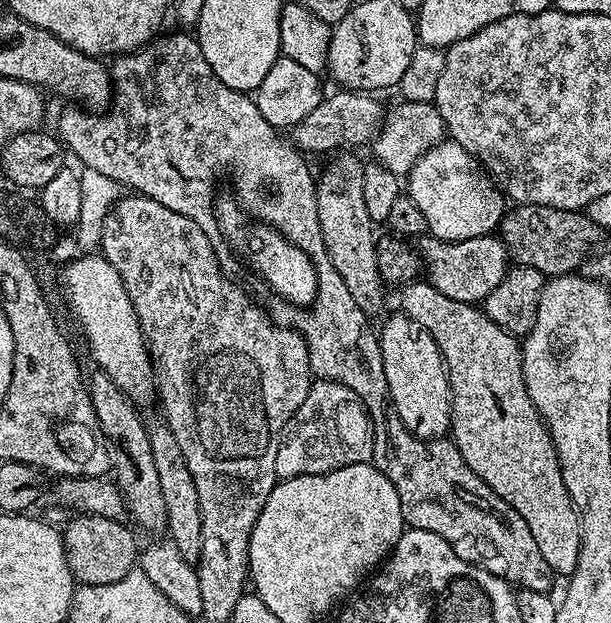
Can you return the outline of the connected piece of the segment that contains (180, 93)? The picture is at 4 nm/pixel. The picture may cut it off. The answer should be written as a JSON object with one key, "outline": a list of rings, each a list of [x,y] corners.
{"outline":[[[192,33],[164,34],[154,37],[153,41],[146,42],[138,50],[112,59],[113,101],[104,112],[94,112],[76,104],[66,105],[55,127],[66,151],[72,157],[74,154],[84,169],[111,176],[111,180],[120,183],[123,188],[146,194],[151,200],[159,200],[163,208],[171,208],[171,212],[179,212],[195,220],[195,224],[203,228],[203,236],[211,240],[214,248],[221,246],[223,235],[215,213],[213,181],[224,166],[233,166],[233,186],[237,189],[235,197],[241,209],[250,219],[264,222],[280,232],[311,260],[317,273],[317,294],[308,307],[309,315],[305,318],[303,329],[305,343],[309,345],[309,369],[318,379],[341,382],[361,398],[365,411],[369,413],[369,421],[373,424],[371,464],[383,472],[383,476],[391,480],[395,492],[399,492],[399,508],[403,512],[406,527],[435,532],[454,544],[460,543],[464,534],[486,538],[493,545],[494,552],[501,557],[505,565],[504,577],[510,583],[540,594],[549,594],[555,575],[547,560],[543,560],[539,544],[535,544],[531,528],[527,528],[527,520],[523,520],[523,516],[519,516],[519,512],[515,512],[507,500],[500,498],[491,487],[483,484],[483,480],[479,480],[479,476],[475,476],[475,472],[471,472],[471,468],[467,468],[467,460],[461,458],[455,443],[445,438],[417,438],[407,432],[399,420],[387,388],[381,339],[375,333],[375,326],[373,330],[374,323],[365,315],[363,308],[355,304],[343,276],[335,272],[335,264],[331,264],[331,256],[327,256],[327,244],[323,244],[323,232],[319,228],[315,174],[309,171],[305,163],[306,155],[286,137],[281,138],[282,131],[278,127],[263,120],[263,112],[259,112],[256,101],[246,91],[227,88],[227,84],[223,84],[223,80],[211,72],[211,64],[207,64],[207,56],[203,56],[203,48],[199,48]]]}

